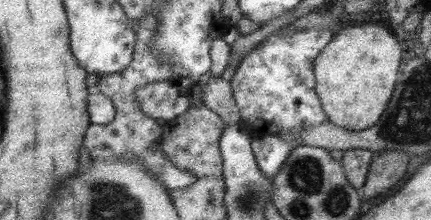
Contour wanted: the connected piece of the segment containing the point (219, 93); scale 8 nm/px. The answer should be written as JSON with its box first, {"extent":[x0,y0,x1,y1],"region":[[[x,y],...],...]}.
{"extent":[203,77,241,125],"region":[[[210,77],[203,86],[203,103],[212,108],[227,125],[241,123],[241,109],[234,97],[233,85],[220,77]]]}

